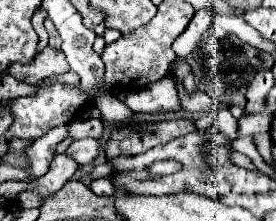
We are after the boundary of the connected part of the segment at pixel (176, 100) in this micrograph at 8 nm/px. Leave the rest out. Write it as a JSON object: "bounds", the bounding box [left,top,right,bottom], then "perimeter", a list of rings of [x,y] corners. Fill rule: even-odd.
{"bounds":[126,64,182,114],"perimeter":[[[178,64],[172,66],[170,74],[166,74],[162,80],[148,84],[146,88],[138,90],[136,94],[128,94],[126,104],[134,112],[146,112],[146,114],[156,114],[156,112],[180,112],[182,102],[176,90],[174,74],[176,74]]]}

